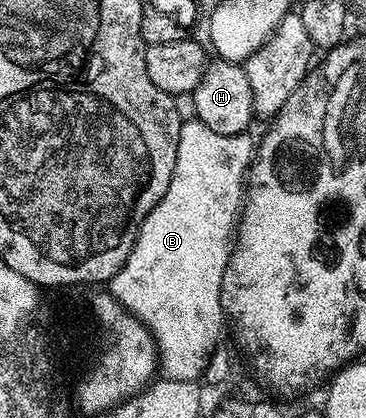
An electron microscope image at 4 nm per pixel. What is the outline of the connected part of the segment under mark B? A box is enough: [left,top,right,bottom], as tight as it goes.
[107,120,255,382]

